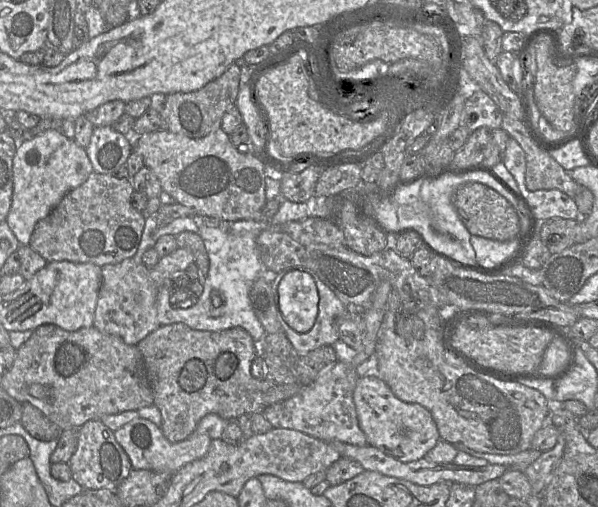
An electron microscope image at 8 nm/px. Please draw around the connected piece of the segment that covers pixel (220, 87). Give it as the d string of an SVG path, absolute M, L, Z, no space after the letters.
M232 63L218 78L210 81L201 89L193 92L177 92L168 94L161 112L161 130L181 134L189 138L202 138L221 128L222 117L230 106L235 105L239 91L240 67Z

